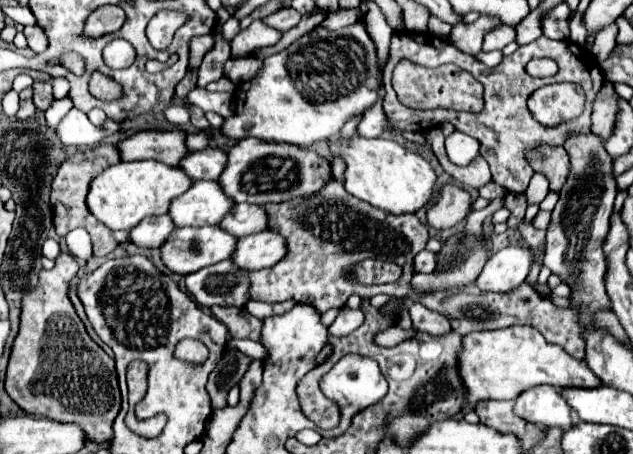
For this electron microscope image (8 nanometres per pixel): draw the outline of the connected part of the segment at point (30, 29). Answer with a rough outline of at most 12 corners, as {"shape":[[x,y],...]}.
{"shape":[[37,24],[25,26],[28,46],[36,53],[48,47],[47,36]]}

